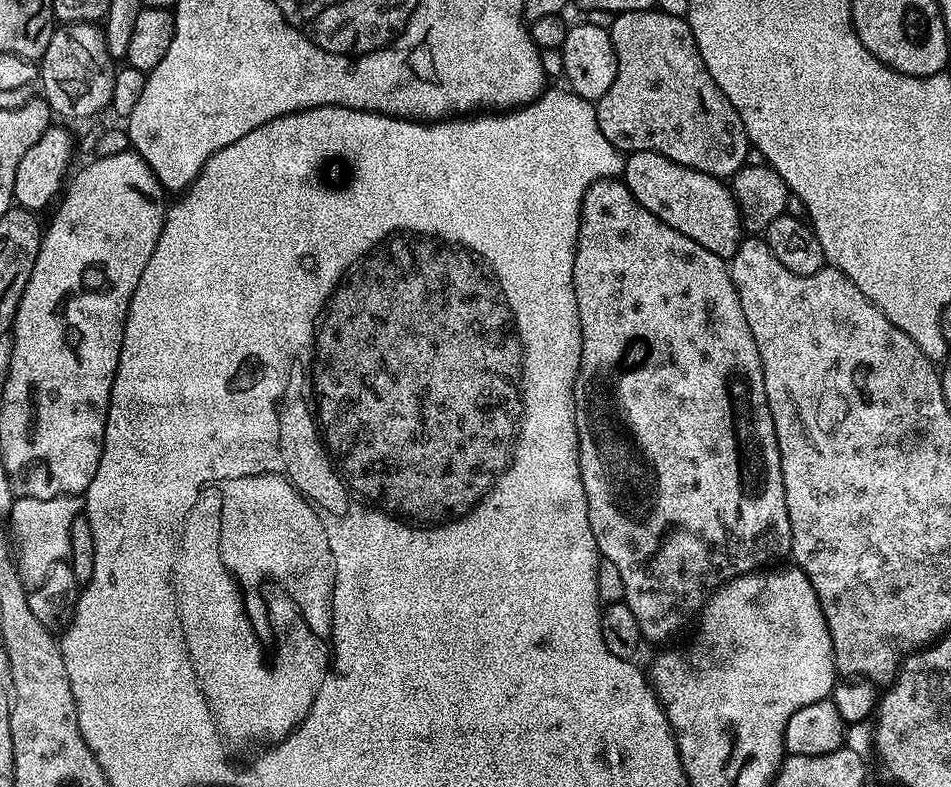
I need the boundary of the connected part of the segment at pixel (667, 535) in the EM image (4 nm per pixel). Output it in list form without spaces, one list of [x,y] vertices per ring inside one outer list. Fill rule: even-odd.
[[[613,178],[611,180],[599,180],[590,186],[590,190],[586,190],[584,201],[582,201],[582,210],[580,211],[580,233],[578,234],[578,242],[576,243],[576,257],[574,258],[574,290],[576,291],[576,301],[578,302],[578,314],[580,315],[580,329],[582,330],[582,354],[580,355],[579,374],[575,380],[575,386],[572,388],[572,400],[575,402],[575,426],[576,433],[579,436],[579,470],[582,478],[582,486],[588,495],[588,501],[592,503],[592,512],[600,512],[600,516],[592,516],[590,519],[590,530],[594,530],[594,542],[596,550],[603,559],[614,562],[614,566],[618,566],[618,570],[622,574],[622,586],[624,587],[623,603],[630,606],[630,614],[634,614],[634,618],[638,618],[638,626],[640,627],[640,635],[645,641],[653,640],[654,643],[660,644],[663,640],[668,640],[671,636],[676,636],[688,623],[695,621],[704,610],[708,597],[712,595],[716,589],[721,588],[724,584],[729,584],[731,580],[737,576],[745,576],[748,572],[767,569],[769,566],[775,565],[785,556],[792,555],[792,531],[790,530],[790,514],[786,510],[786,490],[782,482],[782,466],[780,465],[780,452],[774,452],[774,474],[772,474],[772,486],[768,490],[768,500],[764,502],[756,502],[752,504],[750,500],[746,502],[744,498],[740,498],[740,492],[736,488],[736,460],[734,460],[734,446],[732,446],[732,434],[730,434],[730,418],[728,418],[728,410],[726,410],[726,394],[724,394],[724,376],[730,364],[742,364],[746,362],[748,368],[758,368],[758,374],[764,374],[762,370],[762,358],[758,354],[758,346],[754,342],[754,334],[750,334],[750,326],[746,326],[746,314],[742,314],[742,302],[738,298],[738,290],[732,281],[729,261],[723,260],[718,254],[714,254],[710,250],[706,250],[706,246],[698,246],[698,242],[694,242],[694,238],[686,238],[686,234],[682,234],[678,230],[674,230],[670,226],[666,226],[666,222],[662,222],[654,214],[650,214],[650,210],[643,208],[634,198],[634,194],[630,194],[630,190],[624,184],[623,179]],[[644,388],[646,388],[646,400],[650,400],[648,404],[656,406],[652,410],[660,412],[656,416],[660,416],[660,430],[664,430],[664,436],[652,436],[652,446],[648,446],[648,456],[656,463],[656,468],[660,472],[660,480],[644,480]]]

